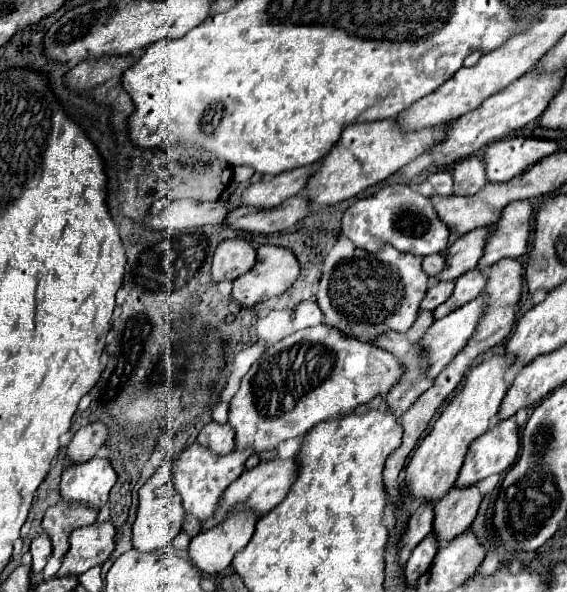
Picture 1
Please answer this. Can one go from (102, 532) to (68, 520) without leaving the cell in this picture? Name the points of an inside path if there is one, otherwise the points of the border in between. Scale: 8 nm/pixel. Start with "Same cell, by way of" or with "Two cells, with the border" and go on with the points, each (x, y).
Two cells, with the border (61, 558), (64, 558), (64, 555), (68, 552), (70, 535), (76, 529), (90, 526), (96, 522)

